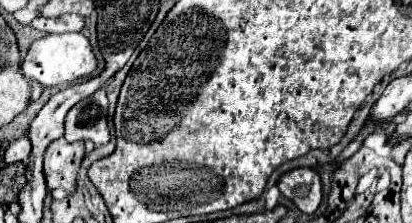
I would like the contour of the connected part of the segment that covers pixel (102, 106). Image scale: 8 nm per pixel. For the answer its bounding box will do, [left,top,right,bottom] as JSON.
[65,89,109,147]

